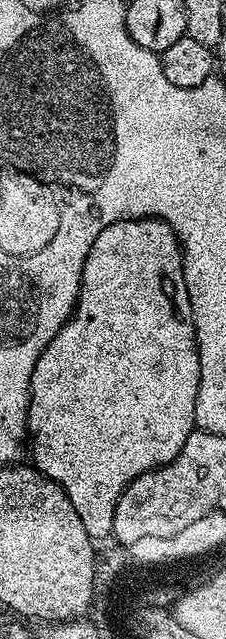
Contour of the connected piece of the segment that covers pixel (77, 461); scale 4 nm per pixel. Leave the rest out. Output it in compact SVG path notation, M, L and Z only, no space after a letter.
M132 218L111 224L95 236L95 244L83 264L81 273L81 290L77 293L77 306L69 321L63 324L61 331L54 336L51 344L43 348L39 360L35 364L35 372L29 385L29 424L27 438L33 442L32 465L51 481L57 482L67 492L71 504L75 504L75 512L79 512L79 520L83 520L83 528L91 536L113 533L115 520L115 504L119 496L131 484L133 478L143 472L155 470L157 467L175 460L179 456L179 448L187 444L187 436L191 436L197 425L195 420L195 400L199 392L201 369L199 368L199 352L197 337L193 327L191 300L187 296L185 269L181 263L181 248L175 232L163 220L158 218Z

